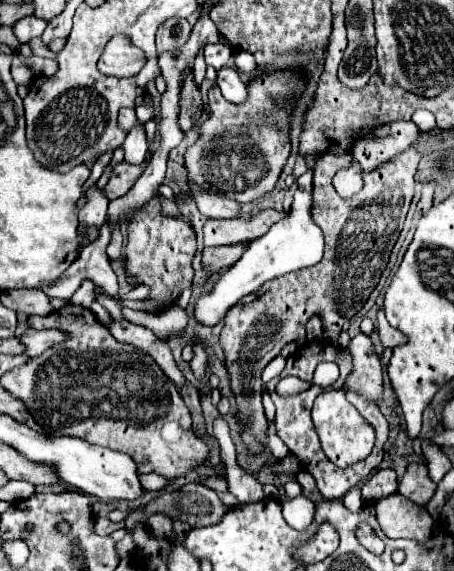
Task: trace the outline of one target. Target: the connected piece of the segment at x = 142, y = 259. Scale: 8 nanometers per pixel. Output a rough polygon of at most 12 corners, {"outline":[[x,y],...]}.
{"outline":[[150,200],[130,218],[126,270],[172,304],[192,284],[186,220]]}

